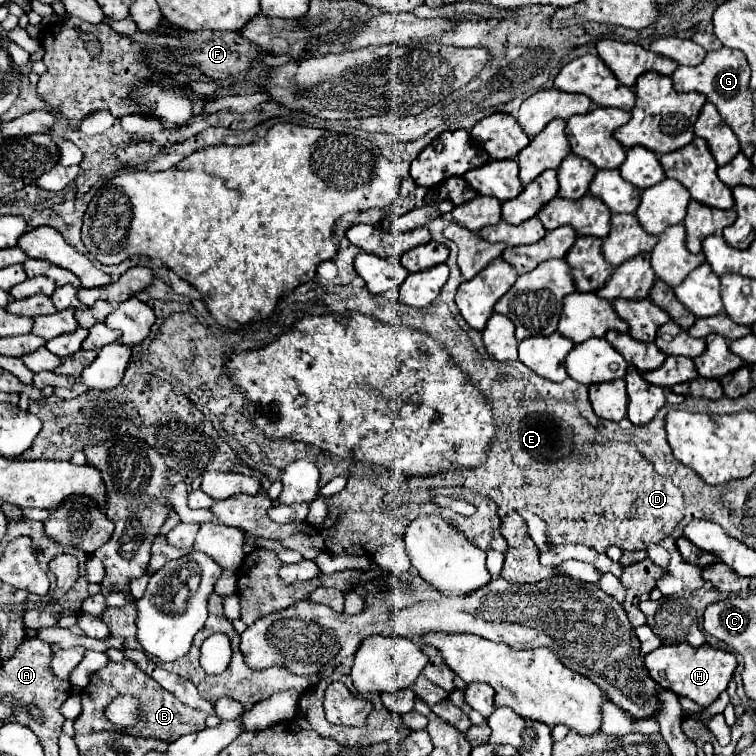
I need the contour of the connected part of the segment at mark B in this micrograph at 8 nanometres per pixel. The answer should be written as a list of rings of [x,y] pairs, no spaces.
[[[130,660],[122,662],[108,662],[102,670],[94,672],[90,676],[90,684],[82,690],[82,714],[74,722],[76,734],[88,734],[88,732],[100,732],[100,730],[112,730],[116,728],[106,716],[106,706],[116,696],[134,696],[144,704],[144,736],[158,738],[164,742],[174,742],[180,736],[194,734],[206,728],[206,712],[198,712],[194,708],[188,708],[182,704],[176,696],[166,692],[156,680],[152,680],[146,672],[142,672],[136,664]]]

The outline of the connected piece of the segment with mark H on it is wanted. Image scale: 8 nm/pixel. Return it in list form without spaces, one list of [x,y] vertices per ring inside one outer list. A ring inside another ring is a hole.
[[[672,644],[672,646],[660,646],[654,652],[650,652],[644,658],[644,664],[650,676],[666,690],[672,690],[678,696],[686,696],[700,706],[710,706],[718,698],[718,694],[726,690],[736,670],[736,656],[712,648],[708,644],[702,644],[700,648],[692,648],[688,644]]]

